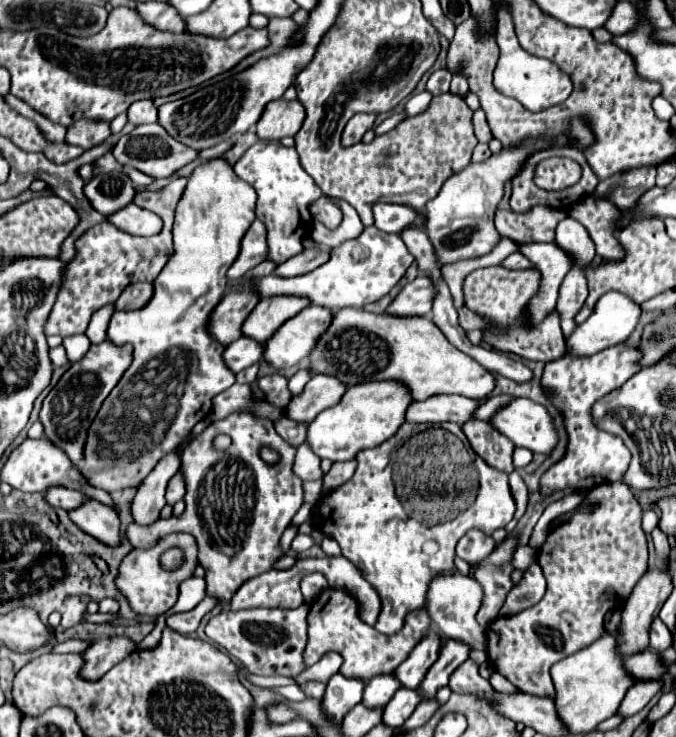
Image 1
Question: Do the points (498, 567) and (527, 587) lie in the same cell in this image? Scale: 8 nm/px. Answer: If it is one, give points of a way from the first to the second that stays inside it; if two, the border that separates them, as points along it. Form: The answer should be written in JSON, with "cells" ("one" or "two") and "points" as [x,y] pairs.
{"cells":"two","points":[[499,616],[502,606],[505,605],[506,596],[508,595],[508,592],[513,588],[514,584]]}

